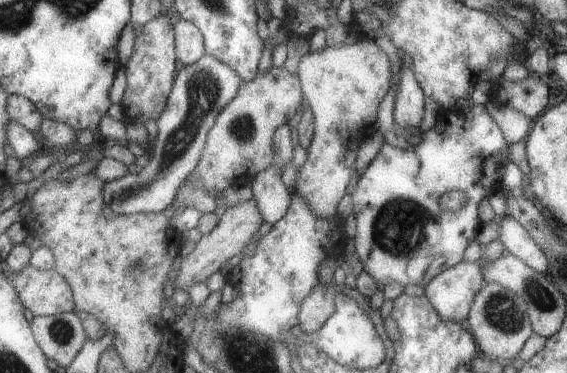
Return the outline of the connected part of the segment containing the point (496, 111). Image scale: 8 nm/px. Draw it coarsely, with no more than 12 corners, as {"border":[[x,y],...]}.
{"border":[[508,104],[483,106],[508,145],[528,136],[533,120]]}

